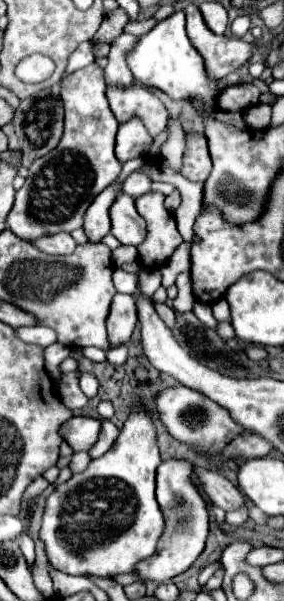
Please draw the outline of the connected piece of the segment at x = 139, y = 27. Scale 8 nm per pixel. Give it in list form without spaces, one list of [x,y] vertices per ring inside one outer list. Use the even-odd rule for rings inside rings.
[[[150,16],[150,18],[146,18],[144,22],[130,22],[130,24],[126,24],[126,26],[124,26],[124,32],[136,34],[136,36],[144,36],[144,34],[148,34],[156,24],[158,24],[158,20]]]

